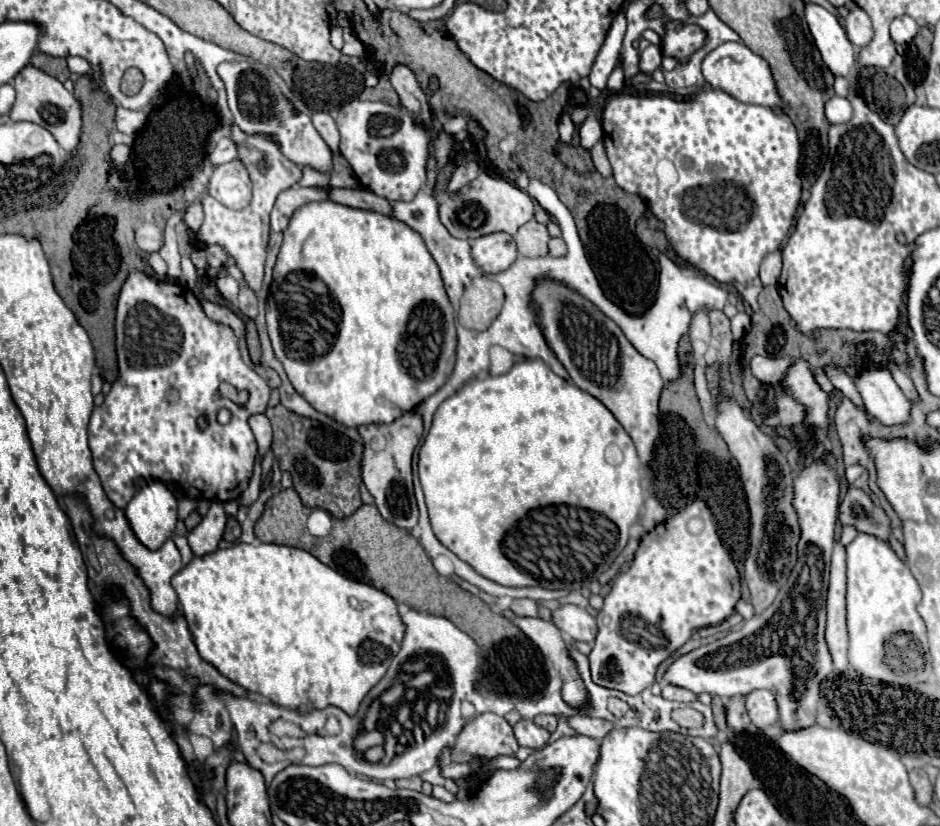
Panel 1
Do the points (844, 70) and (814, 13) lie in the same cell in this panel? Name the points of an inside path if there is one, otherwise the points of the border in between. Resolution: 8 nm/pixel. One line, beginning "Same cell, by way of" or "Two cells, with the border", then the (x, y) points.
Same cell, by way of (817, 21)

